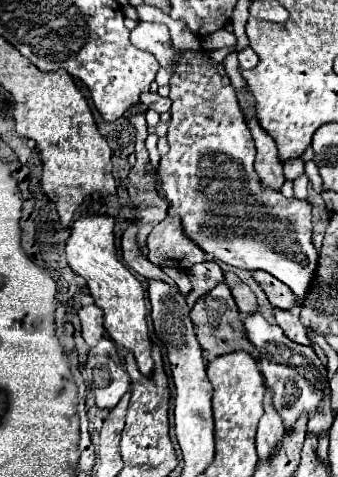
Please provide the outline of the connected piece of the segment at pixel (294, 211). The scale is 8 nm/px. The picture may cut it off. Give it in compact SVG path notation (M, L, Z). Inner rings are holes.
M140 22L132 30L130 40L136 48L154 54L162 68L176 63L169 83L169 98L172 98L172 120L168 126L170 152L160 160L162 188L170 202L168 214L182 218L184 232L206 254L234 268L264 270L280 282L284 282L298 296L298 300L304 300L316 278L318 266L318 254L312 246L312 206L304 200L284 198L282 192L272 192L260 186L258 176L252 168L256 158L254 140L244 122L236 90L230 78L226 76L224 66L208 58L204 50L175 53L166 24Z

